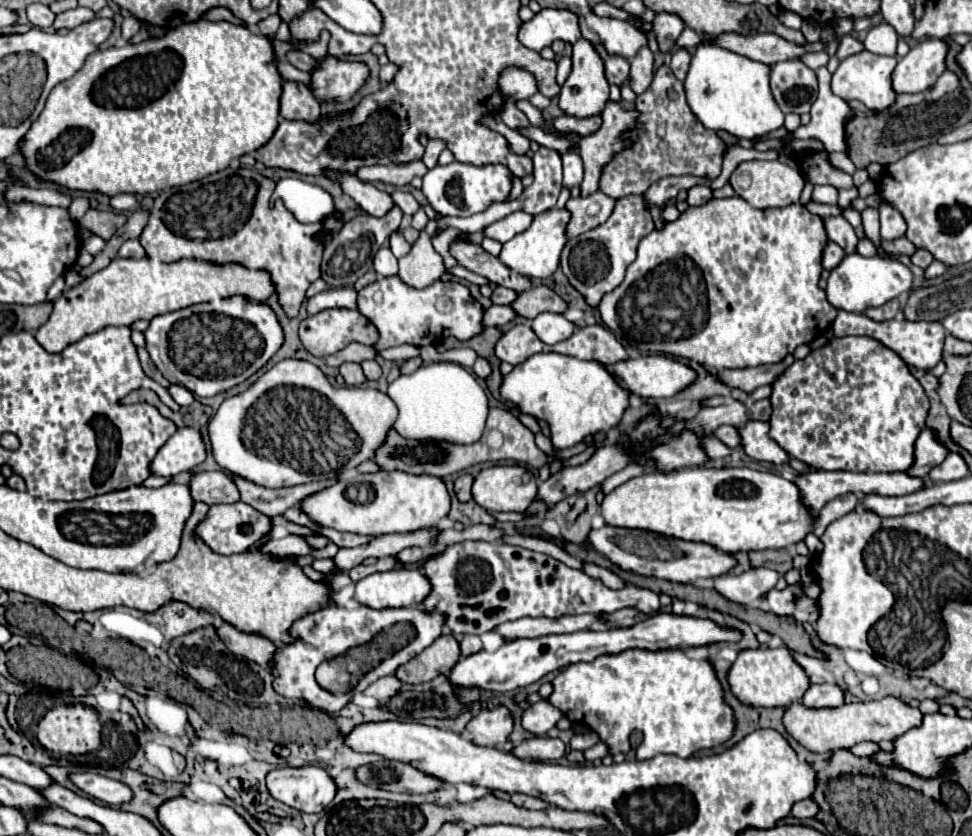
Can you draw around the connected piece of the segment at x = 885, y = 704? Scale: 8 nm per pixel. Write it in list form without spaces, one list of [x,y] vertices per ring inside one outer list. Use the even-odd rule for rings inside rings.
[[[885,697],[881,701],[859,701],[851,705],[841,705],[835,709],[807,709],[801,701],[791,703],[783,713],[785,731],[805,749],[813,753],[827,753],[837,749],[849,749],[861,741],[883,741],[897,739],[905,731],[921,725],[921,711],[905,705],[897,697]]]

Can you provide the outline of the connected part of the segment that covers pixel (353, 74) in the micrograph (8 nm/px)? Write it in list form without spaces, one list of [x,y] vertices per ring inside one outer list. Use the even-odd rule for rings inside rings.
[[[325,55],[317,59],[317,67],[309,71],[311,89],[319,101],[349,101],[365,85],[369,73],[367,63]]]

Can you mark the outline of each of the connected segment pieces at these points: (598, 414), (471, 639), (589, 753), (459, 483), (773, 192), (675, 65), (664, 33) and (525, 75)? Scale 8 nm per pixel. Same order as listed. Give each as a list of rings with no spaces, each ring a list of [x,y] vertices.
[[[537,353],[521,365],[515,365],[511,373],[503,375],[499,393],[503,399],[515,403],[519,413],[547,421],[557,449],[573,447],[597,431],[611,431],[629,407],[629,393],[617,389],[617,381],[609,377],[603,365],[561,353]]]
[[[465,635],[459,643],[459,649],[461,649],[461,655],[473,655],[477,651],[481,651],[481,639],[477,635]]]
[[[595,743],[593,747],[585,749],[583,755],[585,755],[585,761],[593,763],[593,761],[601,761],[605,755],[609,755],[609,751],[607,751],[607,745],[603,745],[603,743]]]
[[[459,475],[457,479],[455,479],[455,495],[457,495],[457,499],[459,501],[471,501],[473,497],[471,497],[471,485],[473,485],[473,477],[471,475]]]
[[[743,161],[731,173],[729,183],[733,185],[739,197],[743,197],[747,203],[751,203],[757,209],[785,207],[785,205],[797,203],[805,185],[801,173],[795,167],[789,167],[781,161]]]
[[[677,49],[677,51],[673,53],[669,67],[671,67],[671,71],[675,73],[675,77],[677,77],[679,81],[685,79],[687,69],[689,69],[689,61],[691,61],[691,55],[689,55],[687,49]]]
[[[671,13],[655,15],[655,19],[653,19],[653,33],[657,37],[661,53],[669,53],[675,47],[675,41],[681,35],[683,27],[685,25],[683,25],[683,21],[677,15],[671,15]]]
[[[505,67],[499,73],[497,85],[503,93],[503,97],[507,101],[519,101],[519,99],[529,99],[531,95],[535,95],[539,91],[537,87],[537,79],[533,73],[529,73],[523,67]]]

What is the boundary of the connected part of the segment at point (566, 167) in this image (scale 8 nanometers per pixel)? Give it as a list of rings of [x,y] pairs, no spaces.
[[[563,153],[563,187],[573,189],[583,181],[583,161],[577,153]]]

